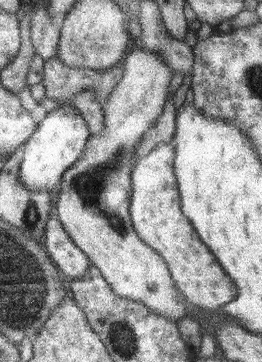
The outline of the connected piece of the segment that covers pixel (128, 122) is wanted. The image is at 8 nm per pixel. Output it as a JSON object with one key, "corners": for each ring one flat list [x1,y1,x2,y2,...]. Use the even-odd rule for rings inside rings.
{"corners":[[138,43,126,56,124,79,118,83,108,103,103,105,106,129,92,134,82,161,64,175,58,193,58,217,66,230,92,262,102,270,113,289,122,297,146,303,146,307,175,322,184,316,184,304,178,304,172,275,157,250,146,244,132,218,134,168,140,160,138,148,162,114,168,86,174,76,172,67,162,55,148,51]]}

